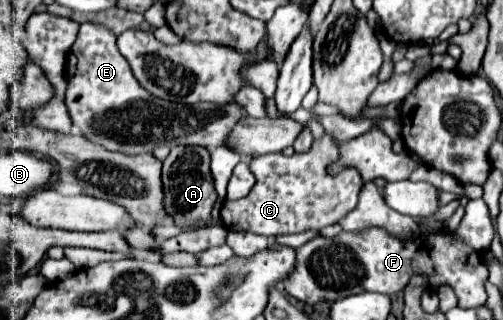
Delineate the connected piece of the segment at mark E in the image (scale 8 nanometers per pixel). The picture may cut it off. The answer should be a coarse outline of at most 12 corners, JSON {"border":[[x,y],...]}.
{"border":[[84,22],[68,54],[74,132],[124,154],[222,146],[238,102],[160,100],[116,34]]}

